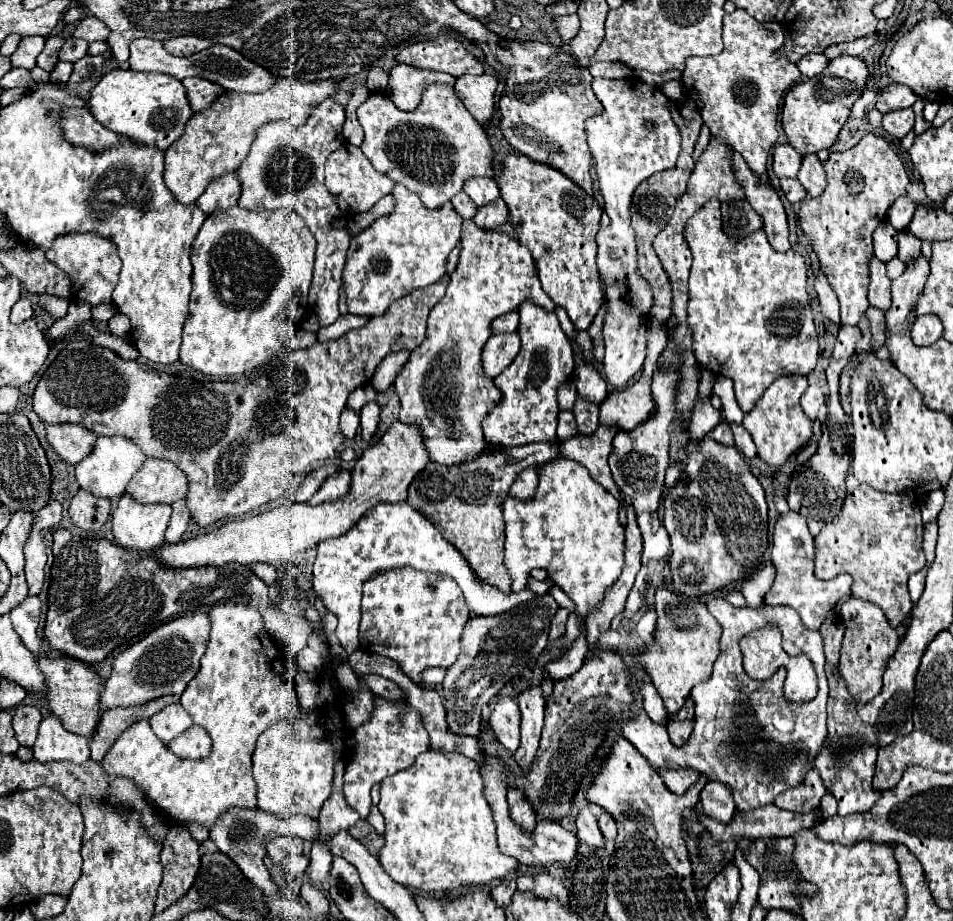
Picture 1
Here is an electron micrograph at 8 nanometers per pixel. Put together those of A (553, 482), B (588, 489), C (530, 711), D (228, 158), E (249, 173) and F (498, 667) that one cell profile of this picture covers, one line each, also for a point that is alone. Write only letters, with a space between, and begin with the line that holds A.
A B
C
D
E
F

